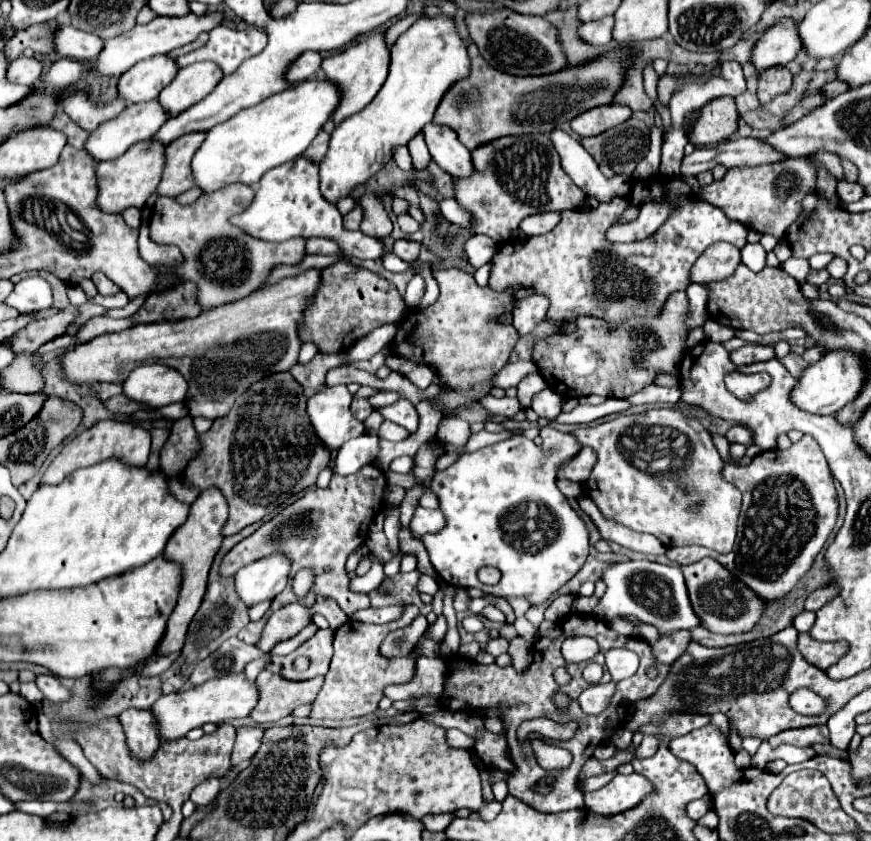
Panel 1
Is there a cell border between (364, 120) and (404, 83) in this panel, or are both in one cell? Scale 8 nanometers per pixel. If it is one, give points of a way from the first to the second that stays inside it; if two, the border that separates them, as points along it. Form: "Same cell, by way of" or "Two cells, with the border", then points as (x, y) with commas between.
Same cell, by way of (390, 113)

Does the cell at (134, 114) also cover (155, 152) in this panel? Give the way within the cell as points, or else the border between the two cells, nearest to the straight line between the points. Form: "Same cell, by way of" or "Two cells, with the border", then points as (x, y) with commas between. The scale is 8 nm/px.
Two cells, with the border (98, 162), (108, 161), (109, 159), (116, 159), (117, 157), (123, 155), (123, 153), (126, 153), (135, 143), (145, 142), (153, 139)

